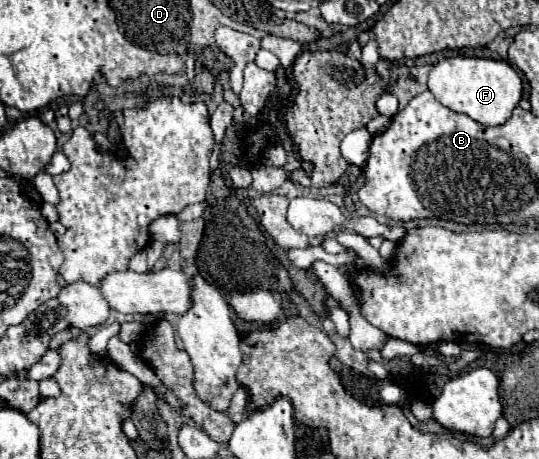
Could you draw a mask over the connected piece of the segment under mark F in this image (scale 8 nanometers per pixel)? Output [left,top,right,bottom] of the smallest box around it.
[429,57,521,125]

